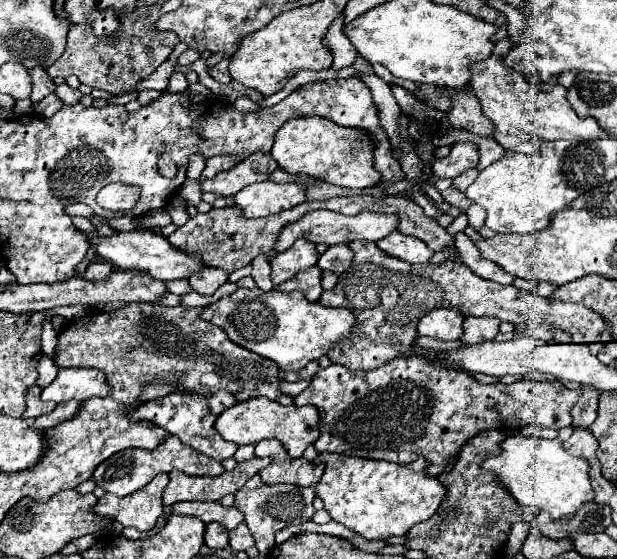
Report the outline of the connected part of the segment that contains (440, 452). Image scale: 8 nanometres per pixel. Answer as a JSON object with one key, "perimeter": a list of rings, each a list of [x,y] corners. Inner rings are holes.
{"perimeter":[[[411,352],[409,356],[397,356],[387,366],[381,366],[371,372],[351,372],[345,366],[331,364],[325,370],[319,370],[309,386],[295,396],[297,406],[311,404],[321,412],[319,430],[321,436],[315,442],[315,450],[321,452],[337,452],[359,458],[373,460],[389,460],[395,464],[413,462],[413,456],[429,458],[429,474],[439,476],[447,464],[457,458],[461,446],[483,430],[505,430],[515,432],[523,426],[537,424],[545,428],[563,428],[571,424],[571,408],[577,404],[577,390],[569,390],[563,382],[533,382],[523,378],[515,384],[479,384],[469,372],[453,370],[439,366],[425,358],[423,354]]]}

